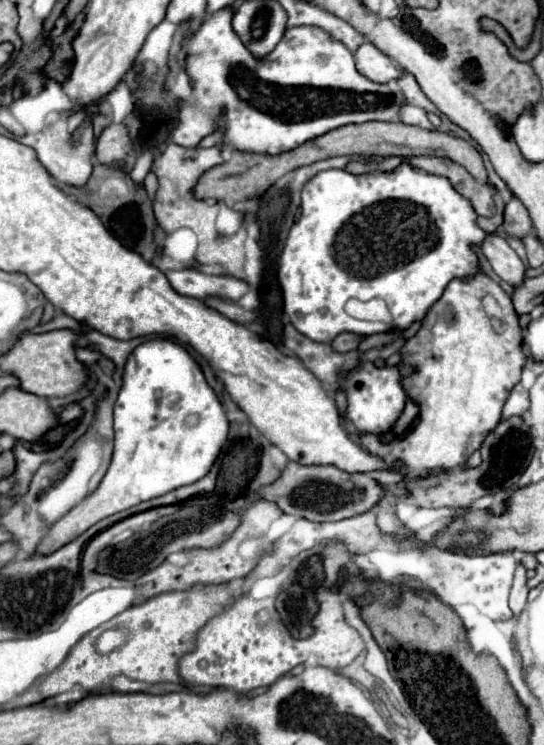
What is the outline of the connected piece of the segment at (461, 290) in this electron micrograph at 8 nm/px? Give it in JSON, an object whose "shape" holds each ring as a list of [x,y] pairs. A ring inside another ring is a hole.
{"shape":[[[478,273],[470,281],[450,281],[440,301],[436,301],[430,311],[426,313],[424,327],[406,341],[402,347],[402,363],[400,367],[414,365],[416,371],[406,371],[402,385],[410,399],[420,403],[420,423],[400,441],[392,441],[388,445],[380,443],[378,435],[360,435],[362,445],[376,457],[388,463],[390,469],[402,473],[406,479],[420,479],[432,473],[452,471],[452,469],[466,469],[468,457],[480,449],[482,441],[496,429],[502,421],[502,407],[512,391],[512,387],[520,381],[522,367],[526,363],[524,353],[524,337],[518,325],[518,313],[514,311],[510,295],[502,291],[502,287]],[[492,297],[500,307],[500,315],[490,315],[484,307],[484,299]]]}

